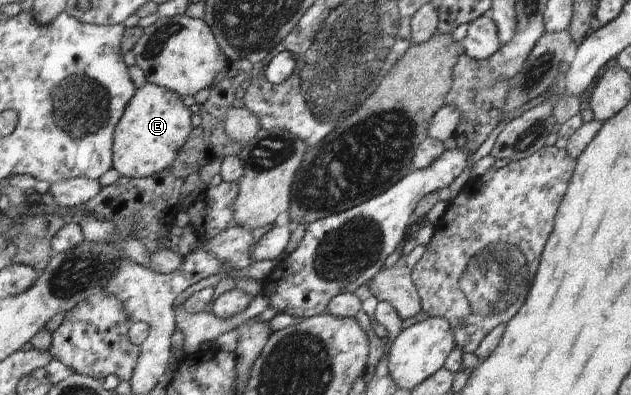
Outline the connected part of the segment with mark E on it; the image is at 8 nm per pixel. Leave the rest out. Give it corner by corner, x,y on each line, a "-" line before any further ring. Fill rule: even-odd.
146,83
137,89
113,133
112,168
120,176
132,179
149,178
167,170
177,160
181,146
187,142
194,129
191,124
193,114
182,99
178,94
156,84

